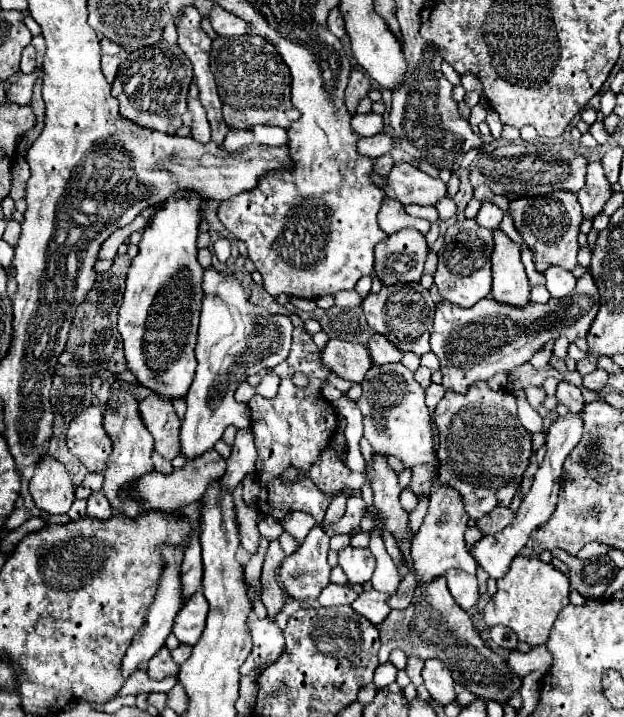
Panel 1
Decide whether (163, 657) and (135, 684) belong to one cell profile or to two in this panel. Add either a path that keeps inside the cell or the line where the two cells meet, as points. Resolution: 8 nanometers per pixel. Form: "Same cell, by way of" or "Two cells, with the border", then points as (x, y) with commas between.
Two cells, with the border (145, 668), (149, 676), (152, 679), (158, 681), (164, 680), (165, 678), (177, 676)

